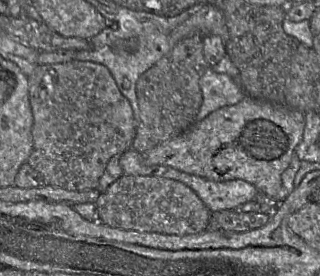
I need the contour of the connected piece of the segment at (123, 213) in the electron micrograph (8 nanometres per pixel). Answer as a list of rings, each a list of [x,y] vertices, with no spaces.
[[[122,175],[96,201],[99,221],[122,230],[168,235],[197,234],[210,227],[211,212],[187,185],[155,176]]]

